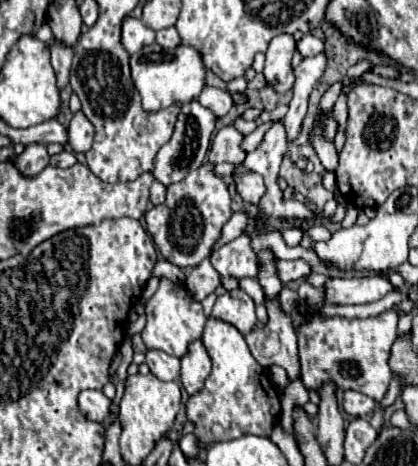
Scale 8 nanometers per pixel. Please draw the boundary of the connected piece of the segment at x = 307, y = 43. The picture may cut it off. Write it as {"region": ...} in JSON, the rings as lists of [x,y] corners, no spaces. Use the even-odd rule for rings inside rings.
{"region":[[[304,35],[298,41],[298,51],[302,57],[312,57],[312,55],[318,55],[324,51],[324,43],[320,39],[316,39],[314,35]]]}

